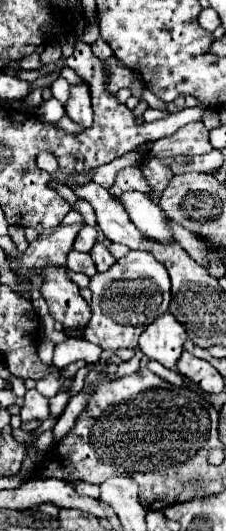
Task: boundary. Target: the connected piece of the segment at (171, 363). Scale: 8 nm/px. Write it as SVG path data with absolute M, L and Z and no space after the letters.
M165 313L163 317L157 317L155 323L151 323L139 337L139 349L149 359L161 363L167 369L175 369L177 359L181 357L183 343L187 339L187 333L183 325L171 317L171 313Z

